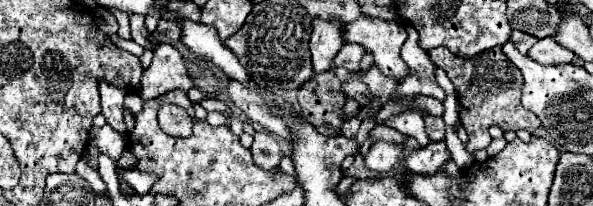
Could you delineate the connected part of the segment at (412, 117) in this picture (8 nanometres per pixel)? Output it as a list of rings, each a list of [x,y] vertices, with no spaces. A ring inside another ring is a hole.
[[[408,108],[408,110],[404,110],[404,112],[396,114],[396,116],[390,116],[384,124],[390,126],[390,128],[394,128],[394,130],[398,130],[398,132],[402,132],[404,136],[416,138],[420,146],[426,146],[430,142],[428,136],[426,136],[426,130],[424,130],[422,114],[418,110]]]

